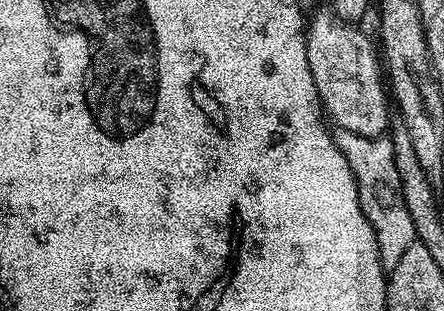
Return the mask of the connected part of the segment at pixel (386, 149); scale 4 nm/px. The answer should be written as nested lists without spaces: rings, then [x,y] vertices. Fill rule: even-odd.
[[[333,128],[331,135],[336,146],[340,148],[341,155],[348,161],[350,171],[356,180],[360,206],[370,227],[374,227],[374,235],[378,239],[378,255],[382,267],[390,271],[398,267],[402,254],[417,241],[414,219],[410,219],[410,211],[406,209],[406,203],[402,199],[392,142],[387,136],[363,137],[354,135],[354,131],[338,128]]]

